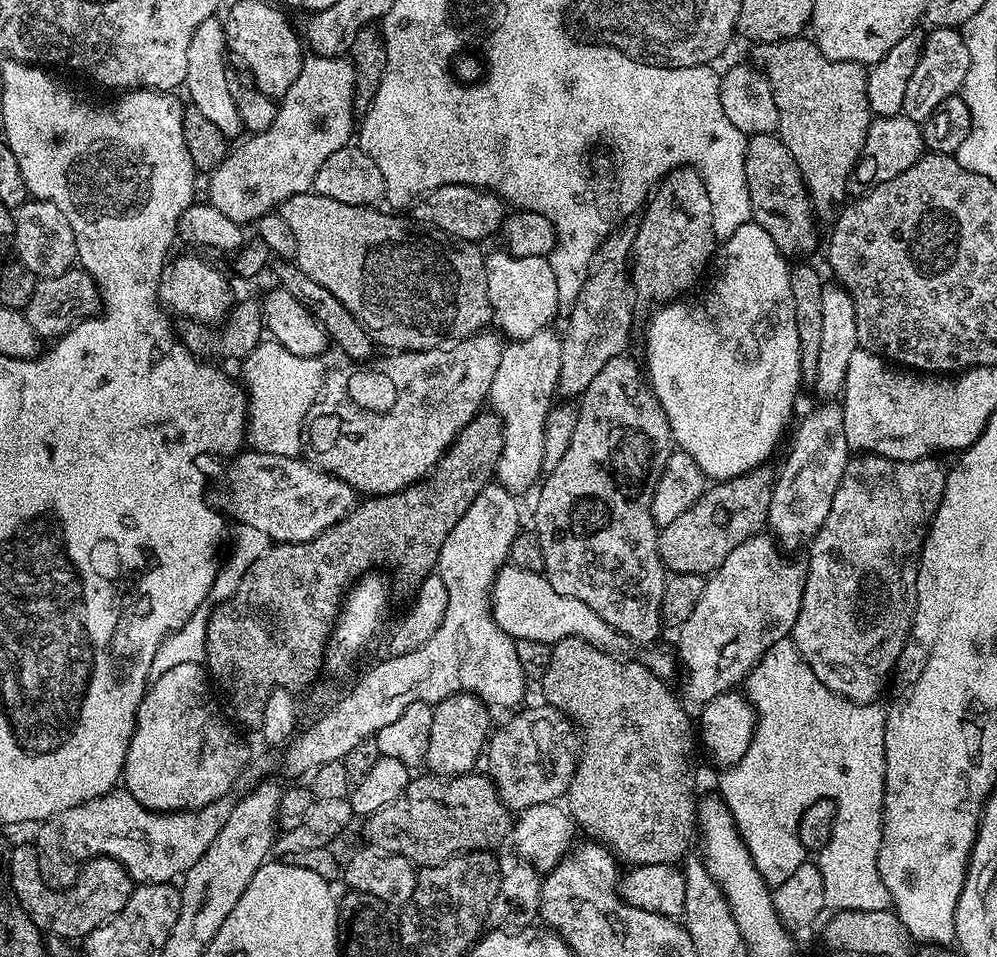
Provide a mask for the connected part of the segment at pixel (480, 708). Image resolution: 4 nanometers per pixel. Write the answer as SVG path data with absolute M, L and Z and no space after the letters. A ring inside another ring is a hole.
M459 692L435 704L430 722L427 771L439 777L464 776L471 773L477 767L475 764L479 760L481 763L485 755L486 745L494 728L491 714L493 715L489 705L473 692Z

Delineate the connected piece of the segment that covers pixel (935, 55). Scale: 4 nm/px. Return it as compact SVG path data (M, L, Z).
M932 28L924 37L918 66L914 66L914 74L906 85L903 115L910 117L915 124L923 125L939 103L957 95L963 89L966 70L970 70L970 50L966 50L963 35L955 28Z

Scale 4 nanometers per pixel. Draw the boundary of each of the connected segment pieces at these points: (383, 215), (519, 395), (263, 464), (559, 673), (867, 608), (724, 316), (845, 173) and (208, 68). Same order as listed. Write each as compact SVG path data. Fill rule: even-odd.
M313 191L298 194L294 198L284 201L278 208L280 216L286 218L286 222L290 222L290 230L294 230L294 238L298 242L298 254L294 262L302 270L302 274L310 274L310 278L314 278L314 282L318 282L318 286L330 290L330 294L334 294L334 298L338 298L338 302L342 302L342 306L346 306L346 310L350 310L350 314L354 314L354 318L358 318L358 322L368 331L368 335L379 347L381 344L384 350L425 352L433 348L434 345L444 346L449 342L465 340L467 336L474 336L478 332L485 331L494 320L490 294L486 286L485 249L480 249L482 247L479 243L449 238L438 232L435 227L425 226L420 222L407 224L400 217L403 215L397 214L395 211L379 212L380 210L379 207L367 204L350 206L346 202L334 202L334 198L317 196Z
M545 330L525 340L505 343L502 362L490 386L490 408L504 419L502 458L495 479L507 492L521 494L537 487L544 466L544 431L548 409L553 407L560 383L562 366L561 337Z
M244 450L227 464L219 507L230 512L236 522L262 530L278 544L301 544L318 538L358 503L355 488L300 456Z
M562 638L557 644L552 645L550 654L550 666L546 670L542 687L544 687L543 699L553 708L563 712L573 725L578 729L578 759L576 761L576 773L570 782L566 793L567 811L575 821L575 827L585 832L585 837L591 838L595 843L604 845L617 861L624 860L628 866L654 866L655 863L679 865L689 855L688 847L692 844L692 832L698 828L698 795L696 796L696 780L692 777L692 755L698 752L698 736L694 731L694 720L684 707L683 703L667 688L665 681L648 669L647 664L636 660L619 660L619 655L605 652L602 648L596 648L590 642L582 638Z
M871 454L853 455L849 459L846 470L842 470L842 482L838 482L838 490L834 490L834 502L830 502L830 514L826 514L826 522L822 522L822 526L812 537L810 547L807 549L809 552L804 574L802 608L798 610L798 620L794 622L790 639L800 657L806 662L806 666L814 670L814 678L818 678L822 686L826 686L834 694L853 700L856 704L871 704L881 699L880 691L883 688L885 691L890 680L889 673L895 669L904 644L908 641L912 619L916 613L916 583L920 569L920 550L924 547L924 537L928 535L928 529L936 516L938 506L944 502L946 468L938 461L939 459L930 456L923 456L920 460L891 460L885 456Z
M746 222L730 234L719 245L714 256L714 268L716 273L708 284L705 292L700 292L696 300L689 298L677 298L655 309L652 321L648 324L648 368L646 364L646 379L652 389L652 393L658 398L666 418L670 422L670 430L675 447L679 451L690 454L694 462L703 470L709 481L733 480L735 476L746 474L750 470L759 468L769 463L772 451L792 416L792 407L796 404L796 391L801 391L800 382L800 351L798 350L798 330L794 326L794 294L790 294L790 274L788 273L789 261L780 253L778 246L774 246L774 238L762 230L754 222Z
M808 38L779 40L777 44L756 44L754 50L755 67L770 82L778 106L778 135L784 141L786 150L790 150L802 174L813 209L817 213L828 212L832 207L835 209L843 205L849 195L848 182L855 173L860 157L864 155L868 128L874 119L870 102L866 98L868 74L865 65L826 58L826 54L822 54L822 50L818 50L818 46Z
M213 18L202 22L198 30L194 30L194 38L190 38L190 50L186 54L186 78L184 84L188 88L191 107L202 110L218 130L229 138L235 138L242 132L238 106L233 89L228 89L228 72L224 69L224 56L228 43L224 37L224 25L219 19Z

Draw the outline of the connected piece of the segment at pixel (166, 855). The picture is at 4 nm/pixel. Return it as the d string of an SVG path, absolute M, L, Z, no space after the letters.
M113 790L70 810L56 812L37 827L40 829L36 832L34 847L40 853L40 872L49 885L64 886L75 881L78 875L77 865L81 862L95 860L98 856L108 856L117 860L137 885L175 881L175 876L176 879L183 877L184 873L190 870L190 866L194 866L194 862L198 862L198 858L202 858L202 854L210 850L210 842L214 842L214 838L218 838L218 830L226 826L226 818L230 818L232 806L233 801L225 798L195 810L152 812L140 805L127 790Z

